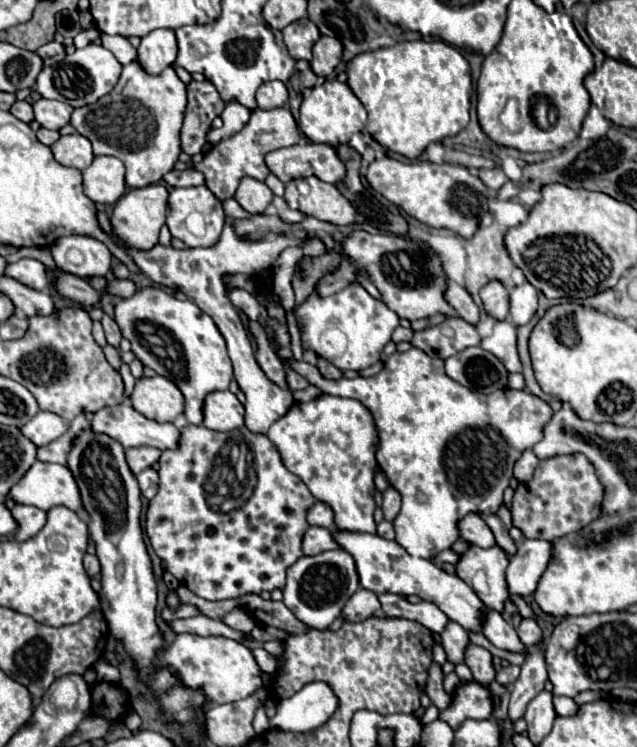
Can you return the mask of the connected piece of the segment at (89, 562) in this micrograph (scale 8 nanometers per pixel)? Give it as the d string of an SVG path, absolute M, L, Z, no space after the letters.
M85 555L83 559L83 565L85 565L85 571L89 573L89 577L97 577L99 571L101 571L101 565L99 565L99 559L95 555Z

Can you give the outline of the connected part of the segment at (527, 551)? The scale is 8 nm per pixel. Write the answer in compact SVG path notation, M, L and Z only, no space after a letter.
M523 539L507 567L507 589L511 597L527 597L535 591L539 577L551 559L551 543L543 539Z

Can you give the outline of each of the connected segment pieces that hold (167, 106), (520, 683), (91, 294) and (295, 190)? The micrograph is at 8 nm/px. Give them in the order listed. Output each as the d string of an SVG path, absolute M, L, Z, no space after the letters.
M133 61L123 67L121 79L109 95L73 111L71 125L79 135L91 141L95 155L113 155L121 159L125 163L125 183L139 189L159 183L161 177L173 169L181 153L179 131L185 105L185 83L181 83L173 67L167 67L161 75L149 75Z
M533 649L527 653L525 663L521 665L521 675L511 687L511 699L509 699L509 717L511 721L523 717L523 711L527 709L527 703L539 695L539 691L545 689L547 683L547 669L543 653Z
M57 271L57 273L51 273L55 277L55 285L57 285L57 291L81 305L95 305L101 297L101 293L97 293L87 281L83 281L81 277L75 277L75 275L69 275L65 271Z
M317 177L293 179L285 185L285 201L289 207L335 225L355 223L355 209L347 197L343 197L335 185Z

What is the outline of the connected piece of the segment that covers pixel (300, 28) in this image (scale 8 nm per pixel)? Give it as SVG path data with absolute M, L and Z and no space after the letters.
M299 19L282 30L283 41L289 49L289 53L295 59L311 61L311 47L320 38L321 33L311 19Z

